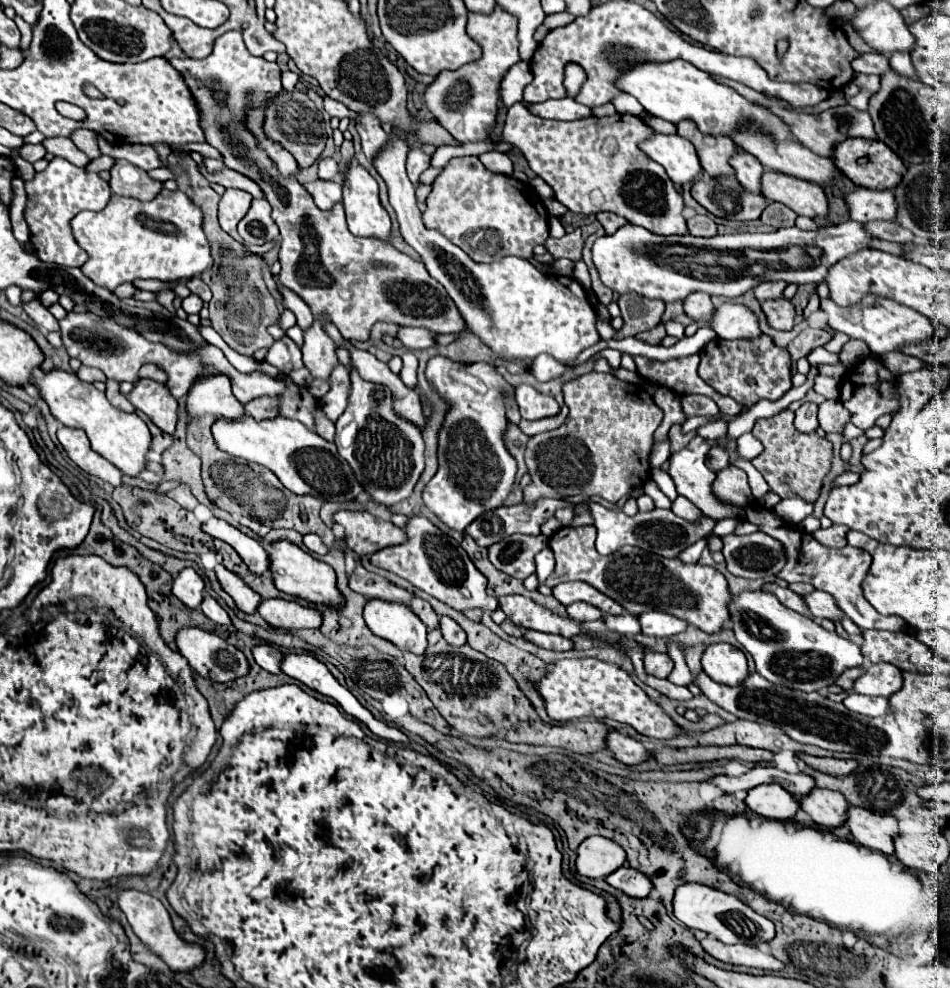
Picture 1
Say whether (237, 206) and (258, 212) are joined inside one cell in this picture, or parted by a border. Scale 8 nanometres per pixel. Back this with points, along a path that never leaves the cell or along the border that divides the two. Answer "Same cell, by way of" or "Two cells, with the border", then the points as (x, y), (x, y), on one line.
Two cells, with the border (243, 243), (242, 237), (238, 232), (238, 224), (245, 217), (247, 211), (249, 211), (251, 201), (254, 198)

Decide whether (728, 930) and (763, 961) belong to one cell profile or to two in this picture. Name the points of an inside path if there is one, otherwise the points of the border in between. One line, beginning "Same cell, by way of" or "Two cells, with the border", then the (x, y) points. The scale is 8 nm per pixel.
Two cells, with the border (709, 936), (714, 937), (715, 939), (718, 939), (721, 943), (726, 943), (727, 945), (745, 944), (756, 946)

